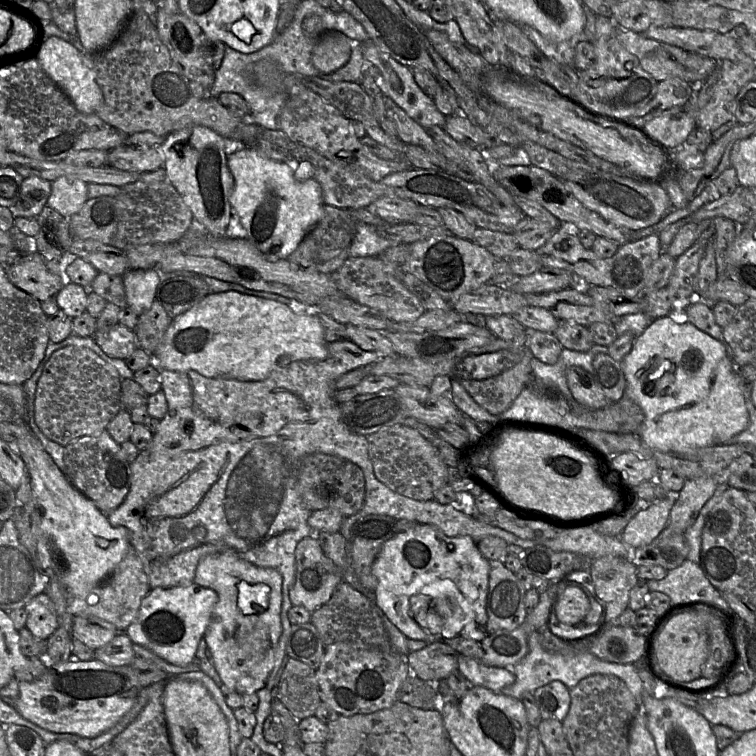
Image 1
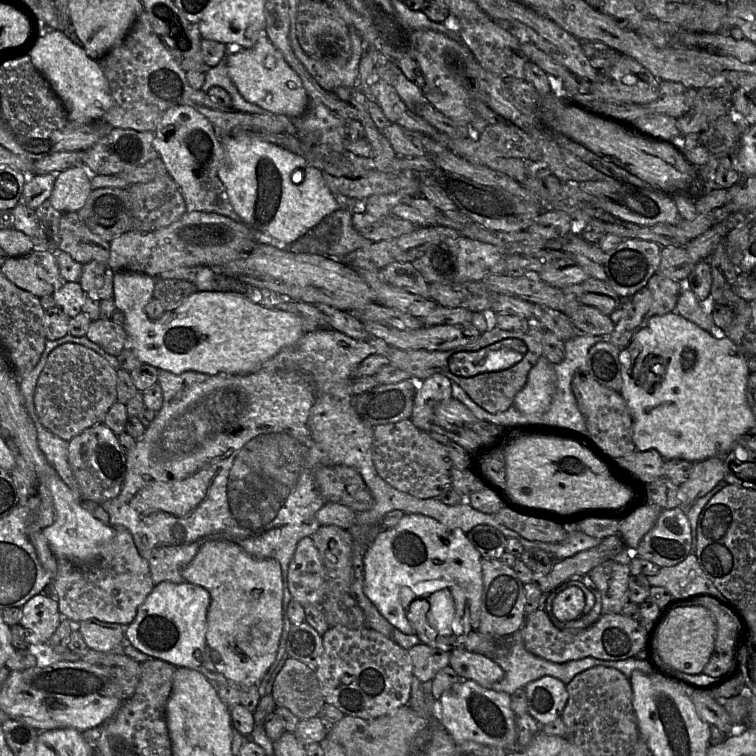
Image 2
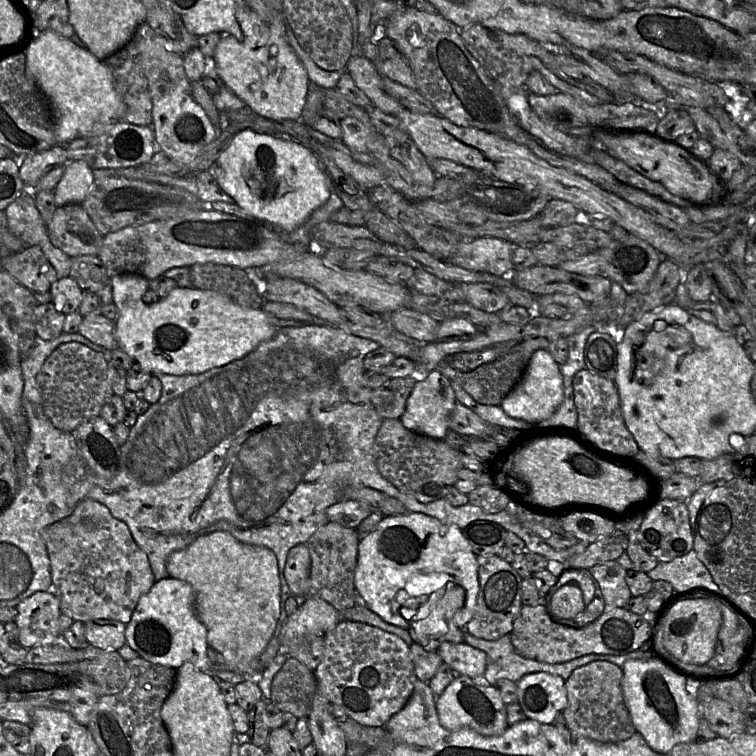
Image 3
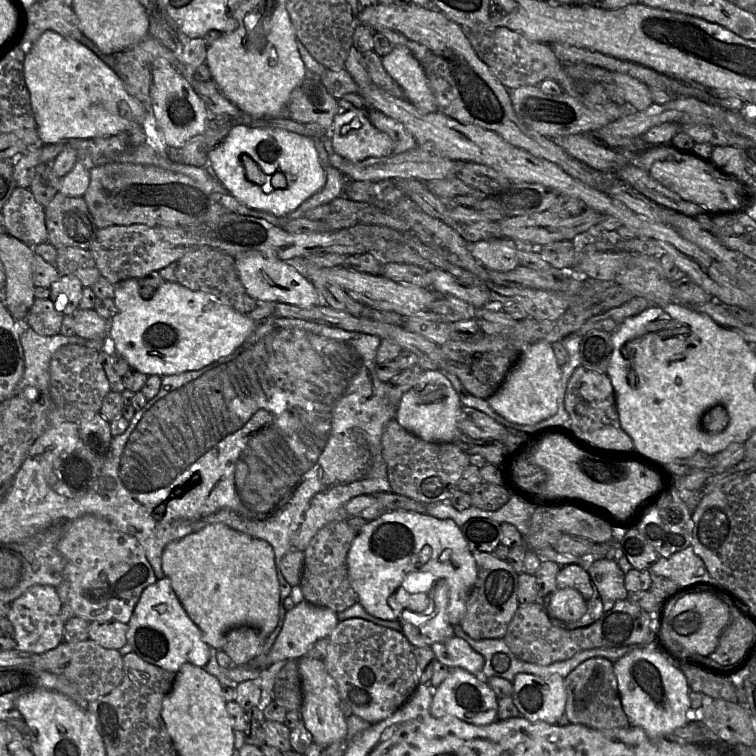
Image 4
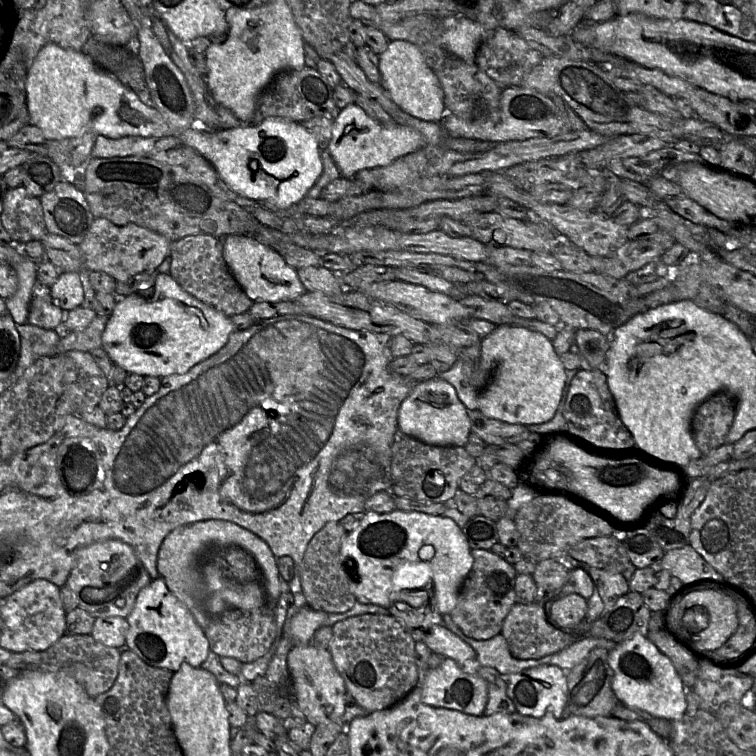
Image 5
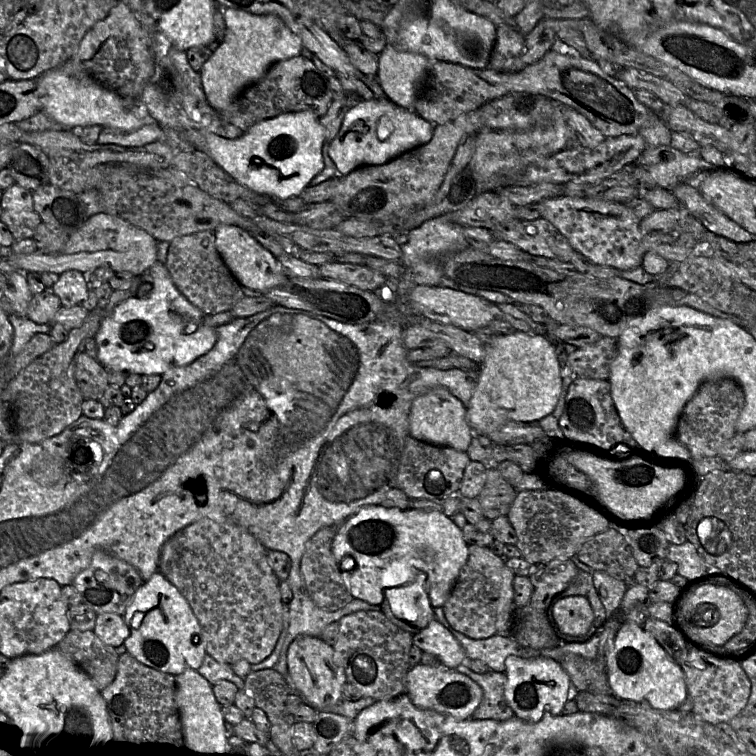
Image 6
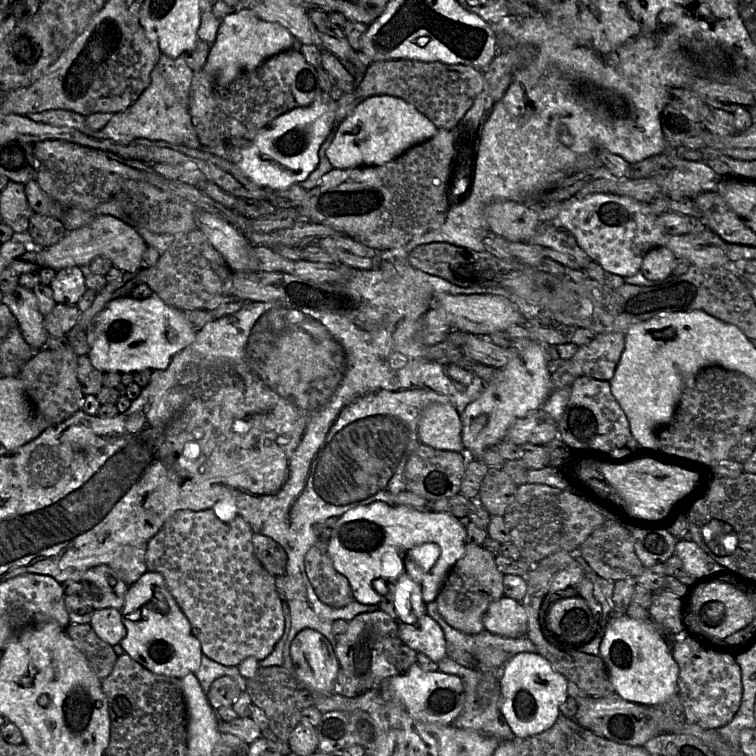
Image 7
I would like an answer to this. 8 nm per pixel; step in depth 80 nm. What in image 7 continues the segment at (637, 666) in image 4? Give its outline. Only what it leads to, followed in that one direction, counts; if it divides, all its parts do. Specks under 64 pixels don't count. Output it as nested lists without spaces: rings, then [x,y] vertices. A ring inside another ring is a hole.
[[[623,615],[610,618],[600,644],[614,693],[643,706],[656,705],[677,694],[679,667],[666,640],[639,620]]]

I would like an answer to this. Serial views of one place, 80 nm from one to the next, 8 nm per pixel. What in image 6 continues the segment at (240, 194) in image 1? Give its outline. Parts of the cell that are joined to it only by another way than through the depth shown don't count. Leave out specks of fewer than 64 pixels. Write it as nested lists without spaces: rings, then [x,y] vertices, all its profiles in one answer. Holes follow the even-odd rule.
[[[310,111],[285,113],[262,120],[244,131],[237,139],[194,129],[179,131],[182,131],[182,136],[194,149],[206,153],[237,182],[255,192],[265,193],[279,200],[298,197],[324,166],[321,149],[325,141],[325,129],[319,122],[319,116]]]

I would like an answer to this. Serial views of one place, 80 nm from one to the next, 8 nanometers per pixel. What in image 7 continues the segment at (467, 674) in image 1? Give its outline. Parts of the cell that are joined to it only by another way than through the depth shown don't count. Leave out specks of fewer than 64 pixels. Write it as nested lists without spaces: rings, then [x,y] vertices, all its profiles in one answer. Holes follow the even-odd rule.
[[[428,614],[415,623],[397,623],[399,637],[409,648],[427,655],[438,663],[447,657],[447,642],[439,624]]]

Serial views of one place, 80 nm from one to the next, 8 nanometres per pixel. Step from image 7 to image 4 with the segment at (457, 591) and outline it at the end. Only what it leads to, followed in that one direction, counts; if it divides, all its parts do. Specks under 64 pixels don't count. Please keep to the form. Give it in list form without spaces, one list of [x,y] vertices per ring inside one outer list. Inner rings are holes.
[[[472,551],[477,565],[477,580],[471,589],[467,609],[459,625],[474,640],[504,638],[509,623],[520,603],[518,576],[508,561],[499,559],[493,552]]]

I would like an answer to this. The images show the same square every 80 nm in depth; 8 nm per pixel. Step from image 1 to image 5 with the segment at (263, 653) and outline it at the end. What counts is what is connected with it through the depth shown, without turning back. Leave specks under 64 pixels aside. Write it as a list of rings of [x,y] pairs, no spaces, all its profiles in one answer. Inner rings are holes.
[[[213,519],[213,520],[199,521],[199,522],[193,523],[193,524],[180,526],[180,527],[174,529],[172,532],[170,532],[164,538],[164,540],[160,546],[160,549],[158,551],[157,569],[158,569],[159,575],[161,577],[163,577],[164,580],[166,581],[166,584],[167,584],[167,587],[169,588],[169,590],[187,607],[187,609],[193,615],[197,624],[202,629],[205,629],[207,627],[208,621],[213,616],[217,615],[218,613],[220,613],[220,612],[222,612],[228,608],[237,608],[237,609],[244,609],[244,610],[267,609],[268,605],[271,605],[271,607],[273,608],[275,603],[278,601],[281,593],[282,593],[280,590],[280,585],[279,585],[279,572],[278,572],[278,568],[276,565],[276,559],[277,558],[272,553],[268,544],[264,540],[259,538],[256,534],[252,533],[251,531],[249,531],[245,528],[242,528],[241,526],[239,526],[233,522],[226,521],[226,520],[220,520],[220,519]],[[228,546],[240,547],[240,548],[244,549],[245,551],[247,551],[254,558],[254,560],[255,560],[255,562],[256,562],[256,564],[260,570],[260,580],[259,581],[237,582],[237,581],[230,579],[228,577],[227,573],[223,572],[223,568],[221,568],[219,566],[219,564],[216,563],[215,561],[207,561],[207,562],[202,563],[202,555],[205,552],[205,550],[207,550],[208,548],[211,548],[211,547],[228,547]]]

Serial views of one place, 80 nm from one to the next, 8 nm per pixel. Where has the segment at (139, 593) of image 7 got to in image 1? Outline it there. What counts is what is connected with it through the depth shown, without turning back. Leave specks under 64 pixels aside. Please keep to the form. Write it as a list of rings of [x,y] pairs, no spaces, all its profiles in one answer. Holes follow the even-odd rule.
[[[192,582],[174,587],[151,589],[142,600],[136,619],[126,628],[125,634],[132,643],[142,645],[169,663],[185,666],[195,662],[197,648],[211,619],[217,593]]]

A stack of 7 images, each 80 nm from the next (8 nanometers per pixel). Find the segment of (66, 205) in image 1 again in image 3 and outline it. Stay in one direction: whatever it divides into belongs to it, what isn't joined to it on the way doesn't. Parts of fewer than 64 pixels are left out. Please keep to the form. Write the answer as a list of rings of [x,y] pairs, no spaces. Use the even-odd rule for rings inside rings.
[[[83,160],[69,161],[65,171],[54,189],[57,207],[82,203],[94,182],[94,170]]]

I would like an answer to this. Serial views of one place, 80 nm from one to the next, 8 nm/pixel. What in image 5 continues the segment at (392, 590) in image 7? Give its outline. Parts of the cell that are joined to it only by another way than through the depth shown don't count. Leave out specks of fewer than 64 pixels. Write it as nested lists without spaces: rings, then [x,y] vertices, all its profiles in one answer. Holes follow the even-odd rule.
[[[433,583],[430,585],[430,591],[423,589],[428,593],[428,598],[420,606],[413,605],[404,601],[395,601],[387,610],[402,627],[412,636],[415,642],[423,642],[423,639],[436,625],[443,625],[443,615],[438,611],[434,597]]]

